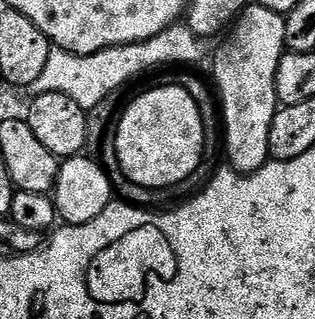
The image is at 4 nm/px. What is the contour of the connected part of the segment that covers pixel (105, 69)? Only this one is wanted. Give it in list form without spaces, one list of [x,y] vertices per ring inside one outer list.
[[[187,23],[171,24],[162,34],[154,34],[154,38],[134,42],[117,48],[107,48],[98,54],[75,56],[66,50],[53,47],[42,74],[35,82],[30,82],[26,90],[29,97],[42,94],[66,94],[78,106],[85,110],[96,108],[111,92],[119,90],[123,84],[131,82],[135,76],[148,72],[151,68],[160,68],[163,64],[196,64],[204,56],[205,41],[196,36],[188,28]]]

